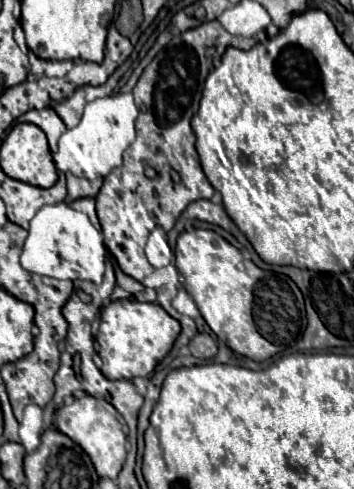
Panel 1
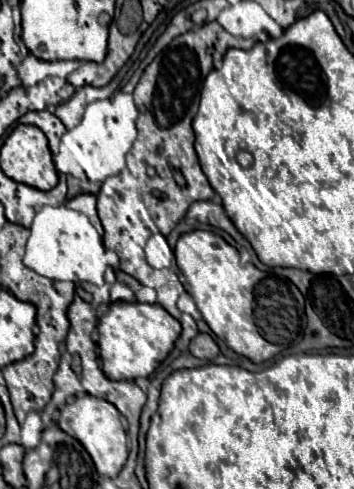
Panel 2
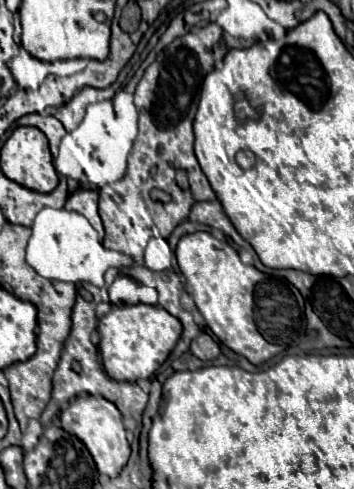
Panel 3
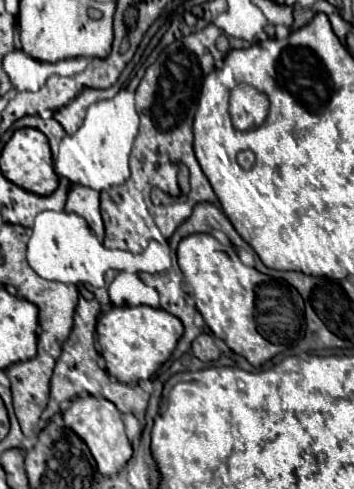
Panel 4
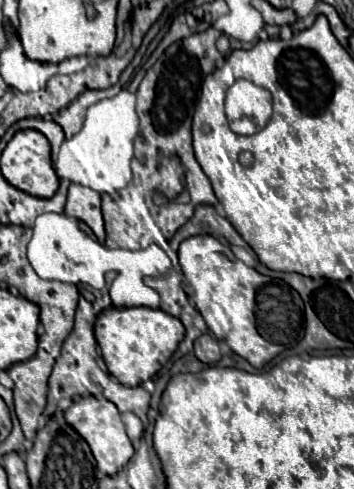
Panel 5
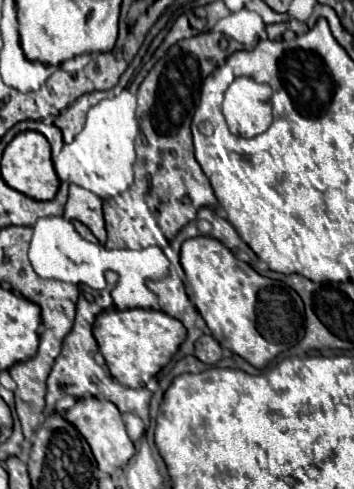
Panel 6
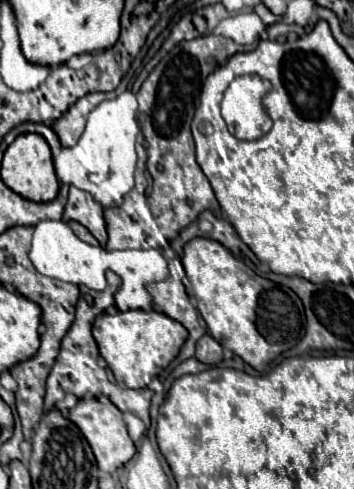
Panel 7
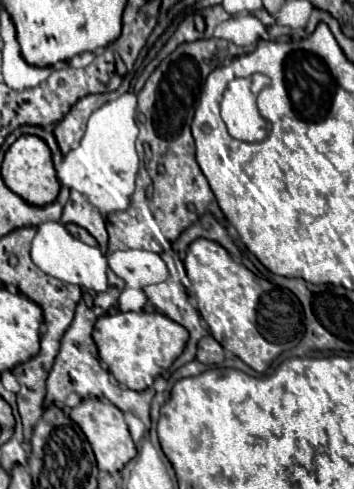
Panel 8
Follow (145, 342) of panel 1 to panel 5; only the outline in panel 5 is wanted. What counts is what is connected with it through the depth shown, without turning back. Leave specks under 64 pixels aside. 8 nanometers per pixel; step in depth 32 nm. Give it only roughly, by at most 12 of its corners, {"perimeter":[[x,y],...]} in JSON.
{"perimeter":[[108,308],[94,326],[108,372],[150,380],[184,326],[164,310]]}

